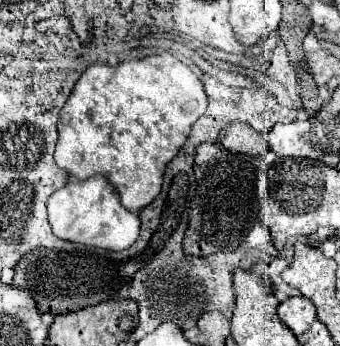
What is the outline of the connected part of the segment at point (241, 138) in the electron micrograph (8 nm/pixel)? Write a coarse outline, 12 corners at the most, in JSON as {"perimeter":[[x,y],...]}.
{"perimeter":[[230,122],[218,142],[238,154],[264,156],[266,136],[250,124]]}

